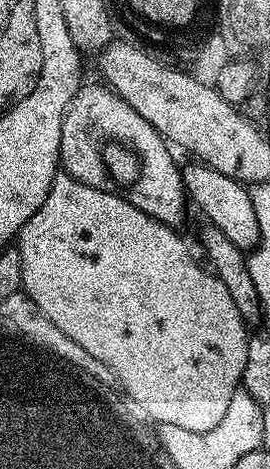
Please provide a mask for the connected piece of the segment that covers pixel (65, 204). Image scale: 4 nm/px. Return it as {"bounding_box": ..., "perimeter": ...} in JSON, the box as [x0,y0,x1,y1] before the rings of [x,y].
{"bounding_box":[18,172,250,432],"perimeter":[[[57,172],[42,207],[38,207],[38,211],[34,211],[34,215],[30,215],[30,219],[26,219],[26,223],[20,228],[18,234],[22,279],[24,280],[22,289],[50,320],[80,319],[82,331],[84,329],[102,331],[102,339],[108,347],[118,347],[118,353],[122,353],[122,351],[132,353],[132,390],[127,394],[132,403],[144,406],[156,415],[172,419],[177,427],[184,427],[194,432],[209,431],[221,422],[230,399],[233,398],[236,389],[241,388],[244,379],[244,368],[248,362],[250,348],[248,333],[244,330],[245,318],[242,316],[240,308],[234,303],[234,299],[230,299],[230,291],[226,291],[226,287],[215,272],[209,271],[207,268],[204,270],[192,258],[187,243],[179,237],[180,233],[175,228],[164,225],[158,219],[144,214],[127,196],[119,197],[110,190],[111,188],[108,187],[87,186],[86,183],[79,182],[68,173]]]}

